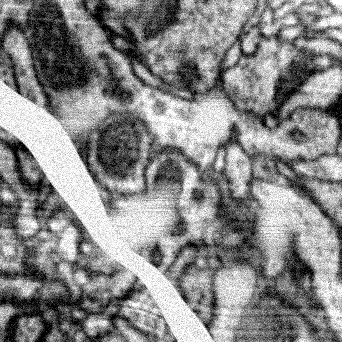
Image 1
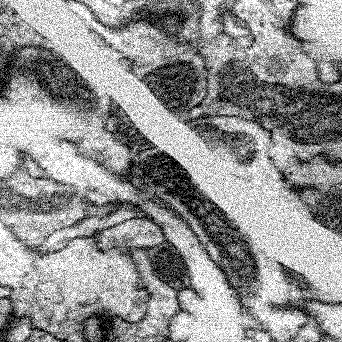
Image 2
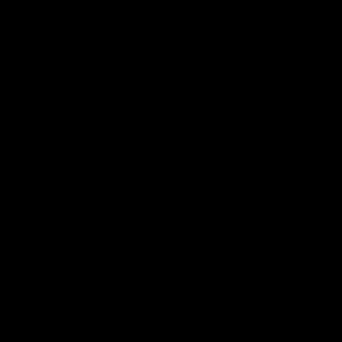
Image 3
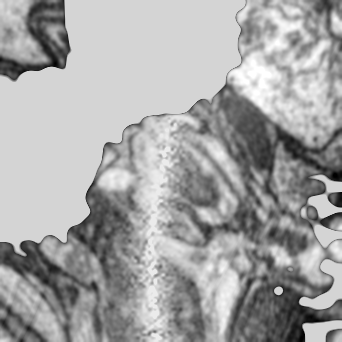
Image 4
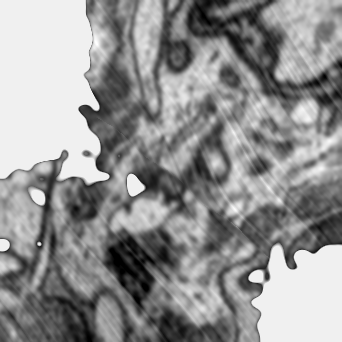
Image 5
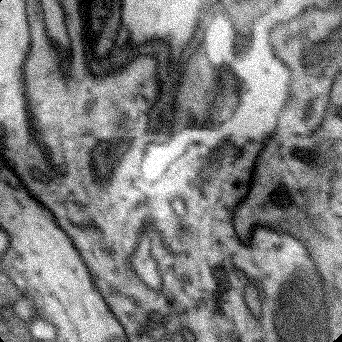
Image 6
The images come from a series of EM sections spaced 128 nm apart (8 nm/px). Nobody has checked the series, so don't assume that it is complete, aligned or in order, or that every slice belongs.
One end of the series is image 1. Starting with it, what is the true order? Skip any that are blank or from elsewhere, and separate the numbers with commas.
1, 2, 4, 5, 6

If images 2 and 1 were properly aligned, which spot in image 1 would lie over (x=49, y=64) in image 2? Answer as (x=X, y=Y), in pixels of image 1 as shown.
(x=57, y=68)

